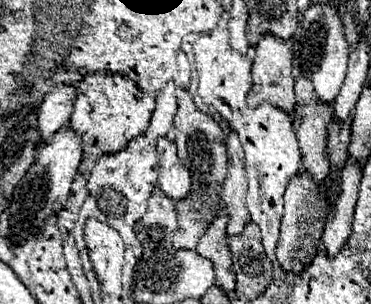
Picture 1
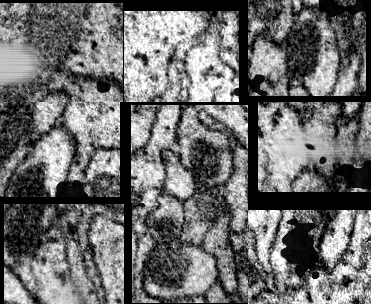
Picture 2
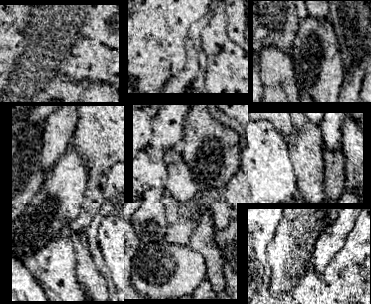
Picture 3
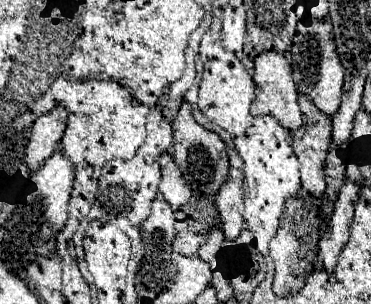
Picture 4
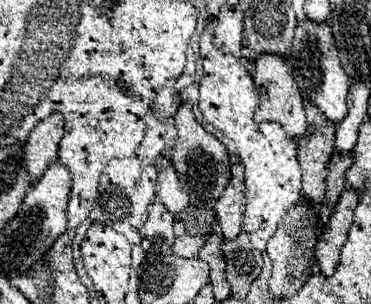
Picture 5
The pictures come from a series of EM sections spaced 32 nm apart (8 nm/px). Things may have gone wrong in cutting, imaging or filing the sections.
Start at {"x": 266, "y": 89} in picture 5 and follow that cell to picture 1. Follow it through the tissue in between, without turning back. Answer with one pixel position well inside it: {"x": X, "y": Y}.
{"x": 272, "y": 69}

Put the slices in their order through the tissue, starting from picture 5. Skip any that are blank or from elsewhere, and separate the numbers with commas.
5, 4, 3, 2, 1

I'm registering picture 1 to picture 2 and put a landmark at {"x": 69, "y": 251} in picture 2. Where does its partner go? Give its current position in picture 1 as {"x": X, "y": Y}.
{"x": 64, "y": 250}

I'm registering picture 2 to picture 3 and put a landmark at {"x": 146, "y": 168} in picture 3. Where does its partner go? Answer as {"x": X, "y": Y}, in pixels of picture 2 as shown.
{"x": 145, "y": 169}

